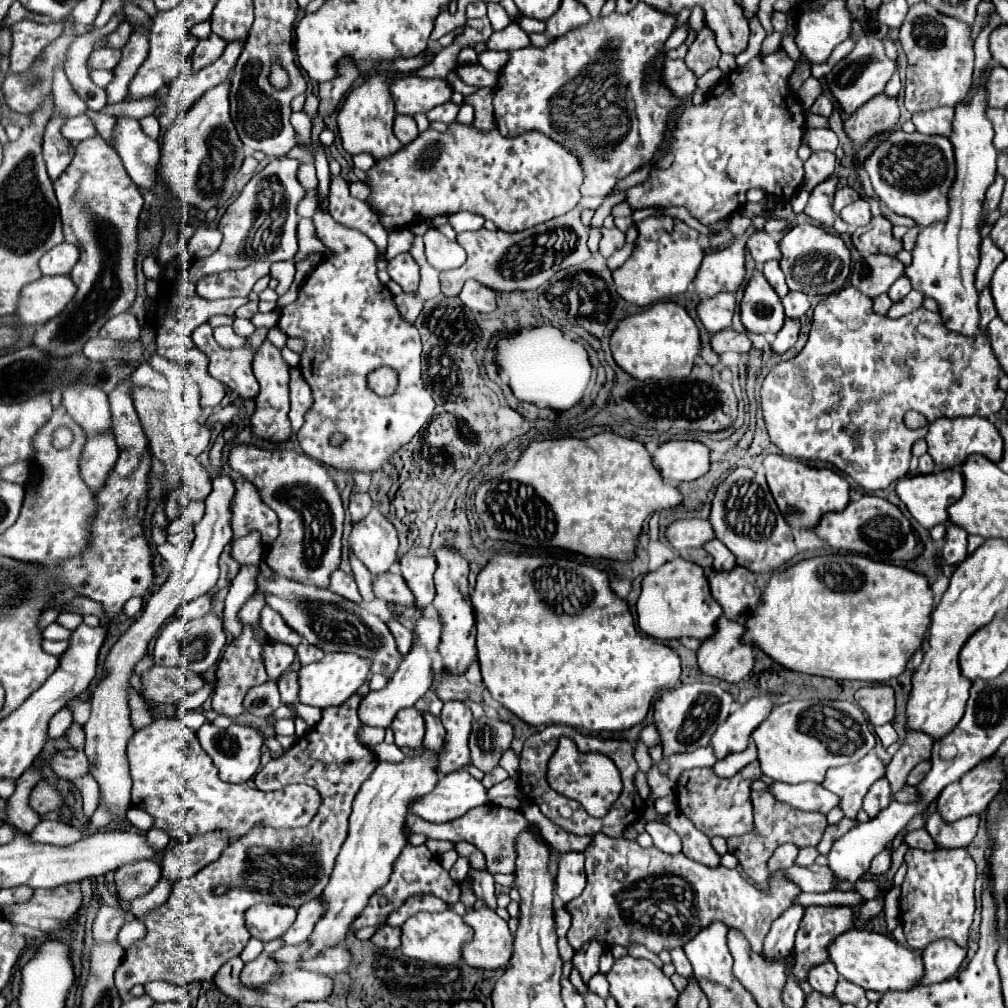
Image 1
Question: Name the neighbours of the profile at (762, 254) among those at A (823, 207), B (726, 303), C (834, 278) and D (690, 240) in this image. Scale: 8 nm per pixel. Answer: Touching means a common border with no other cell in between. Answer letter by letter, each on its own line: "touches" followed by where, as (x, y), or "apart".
A: apart
B: apart
C: touches (779, 249)
D: apart

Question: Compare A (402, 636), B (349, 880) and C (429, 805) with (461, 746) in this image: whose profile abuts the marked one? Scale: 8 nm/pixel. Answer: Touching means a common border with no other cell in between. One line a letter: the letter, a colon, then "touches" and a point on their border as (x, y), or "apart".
A: apart
B: touches (436, 764)
C: touches (452, 772)

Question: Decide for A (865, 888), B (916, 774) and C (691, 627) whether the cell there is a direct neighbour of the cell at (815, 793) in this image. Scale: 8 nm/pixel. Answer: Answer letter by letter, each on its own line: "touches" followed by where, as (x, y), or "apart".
A: apart
B: apart
C: apart

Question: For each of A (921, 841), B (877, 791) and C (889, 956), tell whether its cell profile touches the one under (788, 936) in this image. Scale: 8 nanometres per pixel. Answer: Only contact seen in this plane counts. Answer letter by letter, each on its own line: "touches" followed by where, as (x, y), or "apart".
A: apart
B: apart
C: apart

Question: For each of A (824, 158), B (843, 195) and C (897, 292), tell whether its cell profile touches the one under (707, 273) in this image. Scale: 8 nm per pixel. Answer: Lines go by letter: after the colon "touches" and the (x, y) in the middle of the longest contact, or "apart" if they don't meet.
A: apart
B: apart
C: apart

